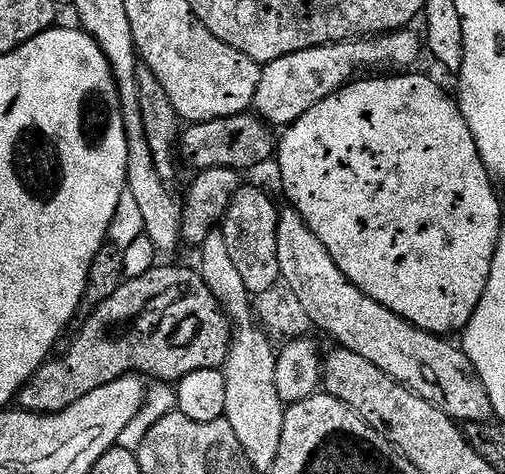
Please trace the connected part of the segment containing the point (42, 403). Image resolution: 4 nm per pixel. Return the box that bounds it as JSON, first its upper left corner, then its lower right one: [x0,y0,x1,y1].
[17,266,233,412]

